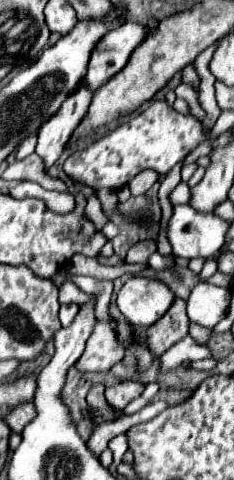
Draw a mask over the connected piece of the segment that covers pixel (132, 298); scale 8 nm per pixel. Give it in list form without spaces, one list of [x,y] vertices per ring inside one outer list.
[[[149,277],[127,279],[117,295],[119,311],[135,329],[147,329],[157,323],[173,301],[173,291],[163,281]]]

